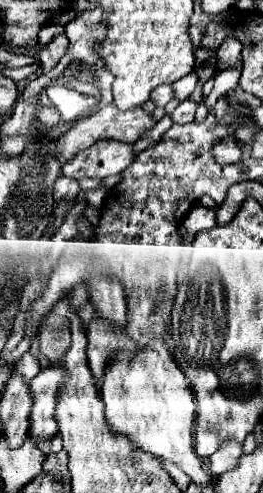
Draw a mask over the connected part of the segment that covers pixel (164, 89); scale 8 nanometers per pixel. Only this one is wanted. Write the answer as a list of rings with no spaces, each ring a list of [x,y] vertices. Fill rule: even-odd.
[[[159,85],[151,91],[151,101],[157,107],[165,107],[173,99],[173,87],[171,85]]]

